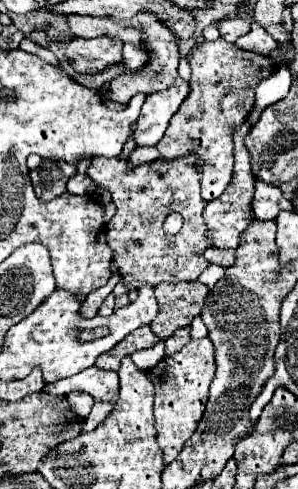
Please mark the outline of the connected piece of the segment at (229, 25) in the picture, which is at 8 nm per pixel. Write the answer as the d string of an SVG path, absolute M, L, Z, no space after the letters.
M236 17L236 19L226 19L226 21L220 21L220 23L218 23L218 29L220 29L220 35L222 35L226 41L234 43L240 35L246 35L246 33L250 31L250 21L248 21L248 19L240 19L240 17Z

